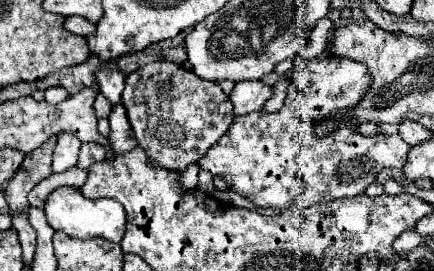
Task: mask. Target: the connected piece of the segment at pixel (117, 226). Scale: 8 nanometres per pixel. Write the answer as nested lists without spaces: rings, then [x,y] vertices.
[[[59,188],[55,190],[45,204],[45,216],[47,222],[53,230],[61,230],[73,238],[105,238],[109,242],[119,244],[123,234],[125,234],[125,224],[127,224],[127,214],[125,208],[117,202],[117,200],[109,200],[109,198],[101,198],[101,200],[87,200],[79,194],[77,188]]]

